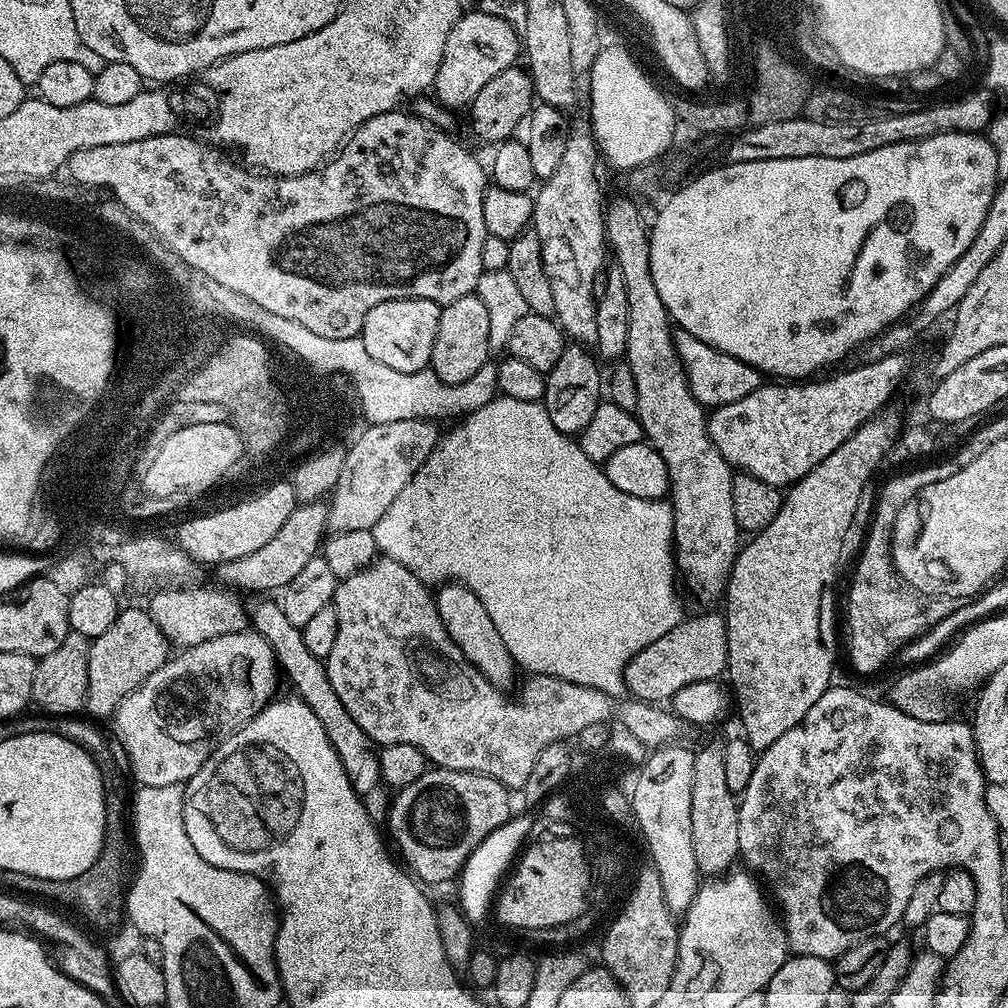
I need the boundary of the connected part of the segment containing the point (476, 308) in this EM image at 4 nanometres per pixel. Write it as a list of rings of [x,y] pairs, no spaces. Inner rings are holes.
[[[473,294],[463,296],[443,305],[438,318],[438,334],[434,334],[434,350],[430,370],[447,384],[461,384],[490,360],[490,319],[489,311],[482,298]]]

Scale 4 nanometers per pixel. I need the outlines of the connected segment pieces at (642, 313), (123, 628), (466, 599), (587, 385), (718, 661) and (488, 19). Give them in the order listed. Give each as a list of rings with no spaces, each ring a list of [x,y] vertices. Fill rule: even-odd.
[[[616,200],[610,206],[605,207],[604,211],[604,228],[605,238],[607,240],[607,247],[610,249],[611,255],[616,255],[614,260],[615,267],[622,270],[622,282],[626,282],[626,299],[630,302],[630,326],[626,329],[626,350],[624,351],[623,359],[630,366],[630,371],[634,374],[635,389],[638,392],[637,408],[634,413],[640,425],[644,428],[644,434],[647,443],[652,445],[654,450],[658,450],[658,454],[662,458],[662,462],[666,462],[668,467],[668,483],[670,485],[670,503],[672,505],[672,543],[674,545],[674,555],[676,557],[676,570],[679,579],[684,579],[684,584],[697,596],[698,599],[704,603],[704,606],[712,606],[712,604],[721,599],[724,595],[724,590],[728,582],[728,576],[732,573],[732,563],[736,561],[736,554],[742,547],[742,533],[738,522],[734,518],[734,498],[732,497],[732,477],[734,469],[732,465],[726,462],[726,458],[722,458],[722,454],[718,454],[718,446],[714,446],[714,442],[708,433],[708,418],[706,409],[703,404],[694,398],[694,394],[688,385],[688,379],[684,373],[684,367],[680,361],[680,356],[676,353],[676,343],[672,340],[672,333],[674,325],[669,317],[666,306],[662,306],[662,298],[658,298],[658,290],[654,290],[654,278],[650,278],[650,242],[648,237],[650,235],[649,229],[642,224],[642,219],[639,214],[638,207],[635,203],[631,204],[628,200]]]
[[[125,607],[103,634],[91,637],[90,674],[86,682],[83,711],[92,718],[111,717],[117,706],[168,659],[170,645],[162,630],[158,630],[158,622],[154,622],[154,618],[143,607]]]
[[[445,582],[435,589],[434,599],[438,618],[442,618],[442,626],[446,626],[446,634],[450,634],[454,646],[458,646],[462,654],[466,654],[470,663],[498,689],[508,690],[512,683],[515,685],[518,669],[514,658],[510,650],[506,650],[506,642],[502,642],[502,637],[494,627],[486,606],[482,606],[478,599],[478,594],[474,594],[474,590],[464,584]]]
[[[572,342],[564,347],[562,358],[558,358],[558,362],[554,362],[554,366],[546,373],[542,403],[546,414],[550,414],[550,422],[554,422],[554,426],[558,426],[558,430],[567,436],[575,437],[586,426],[590,426],[594,410],[598,410],[602,403],[599,366],[597,357],[587,347]]]
[[[704,610],[701,616],[689,615],[681,624],[674,626],[670,634],[662,634],[658,642],[650,642],[646,650],[638,650],[638,654],[630,658],[624,671],[624,686],[629,697],[645,700],[647,704],[663,705],[683,687],[716,680],[725,671],[728,635],[723,615],[719,611],[712,611],[716,610]]]
[[[477,10],[465,11],[458,22],[454,22],[450,38],[446,38],[446,50],[442,50],[442,62],[434,85],[435,99],[452,110],[463,104],[464,107],[471,105],[478,90],[482,90],[494,74],[502,74],[502,70],[513,67],[517,63],[516,55],[519,57],[521,52],[522,40],[518,29],[506,18]]]

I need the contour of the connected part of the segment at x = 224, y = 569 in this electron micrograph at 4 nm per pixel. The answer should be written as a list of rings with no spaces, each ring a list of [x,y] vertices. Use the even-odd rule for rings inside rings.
[[[311,500],[309,504],[297,503],[290,518],[282,522],[278,534],[274,534],[274,538],[270,538],[266,546],[254,550],[254,554],[246,554],[242,558],[234,558],[230,562],[215,565],[214,572],[224,583],[221,585],[232,590],[239,590],[241,593],[279,593],[306,567],[306,562],[310,562],[318,555],[328,529],[328,505],[324,500]]]

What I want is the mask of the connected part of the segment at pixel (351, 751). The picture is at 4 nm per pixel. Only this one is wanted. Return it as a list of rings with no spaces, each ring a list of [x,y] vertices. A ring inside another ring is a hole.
[[[256,598],[248,608],[248,619],[251,627],[271,646],[276,655],[277,663],[288,675],[288,680],[293,684],[300,699],[314,710],[314,714],[322,722],[326,730],[326,738],[330,738],[332,745],[336,747],[336,753],[340,756],[342,766],[346,774],[352,779],[356,791],[360,793],[360,799],[364,801],[368,817],[380,822],[387,817],[390,807],[390,792],[380,779],[380,758],[377,749],[373,747],[368,735],[346,714],[346,706],[338,702],[338,694],[334,694],[334,686],[330,686],[328,669],[325,661],[319,656],[310,654],[310,650],[304,641],[301,629],[294,626],[294,622],[288,621],[286,614],[280,609],[279,603],[272,598]]]

